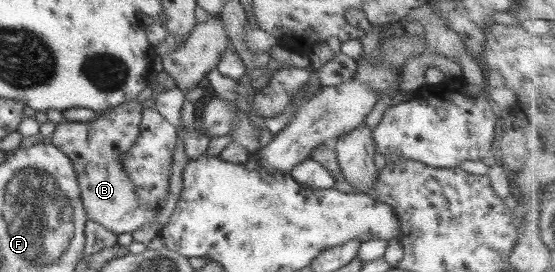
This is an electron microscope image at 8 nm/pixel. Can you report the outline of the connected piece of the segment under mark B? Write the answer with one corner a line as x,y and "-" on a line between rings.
136,99
124,102
100,113
90,122
63,120
51,136
52,144
70,158
77,172
87,218
117,235
132,234
139,228
153,224
161,209
160,206
147,206
141,202
134,183
123,171
122,158
140,138
143,103

